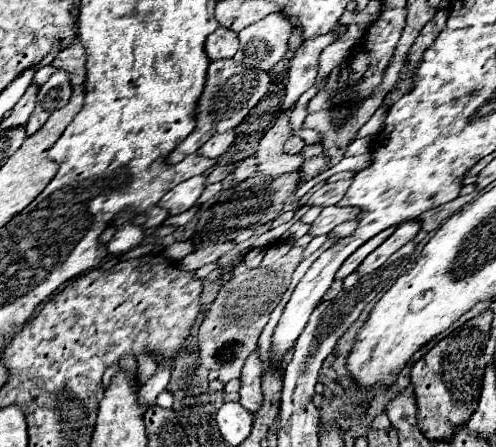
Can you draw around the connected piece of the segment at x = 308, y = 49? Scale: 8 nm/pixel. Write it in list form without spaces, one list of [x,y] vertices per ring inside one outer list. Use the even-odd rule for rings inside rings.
[[[336,32],[316,36],[314,40],[304,40],[302,46],[296,50],[292,62],[290,62],[290,80],[286,84],[286,98],[282,112],[290,110],[292,104],[312,88],[316,76],[318,76],[318,58],[320,52],[336,40]]]

